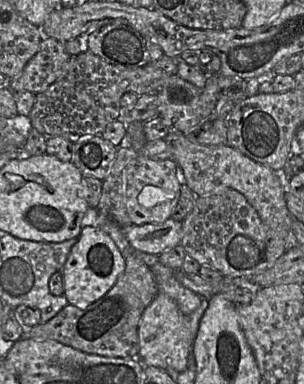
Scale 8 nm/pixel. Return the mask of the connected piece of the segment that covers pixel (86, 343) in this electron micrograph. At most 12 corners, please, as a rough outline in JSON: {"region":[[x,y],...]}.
{"region":[[132,254],[115,285],[66,305],[23,338],[136,358],[140,318],[158,292]]}

